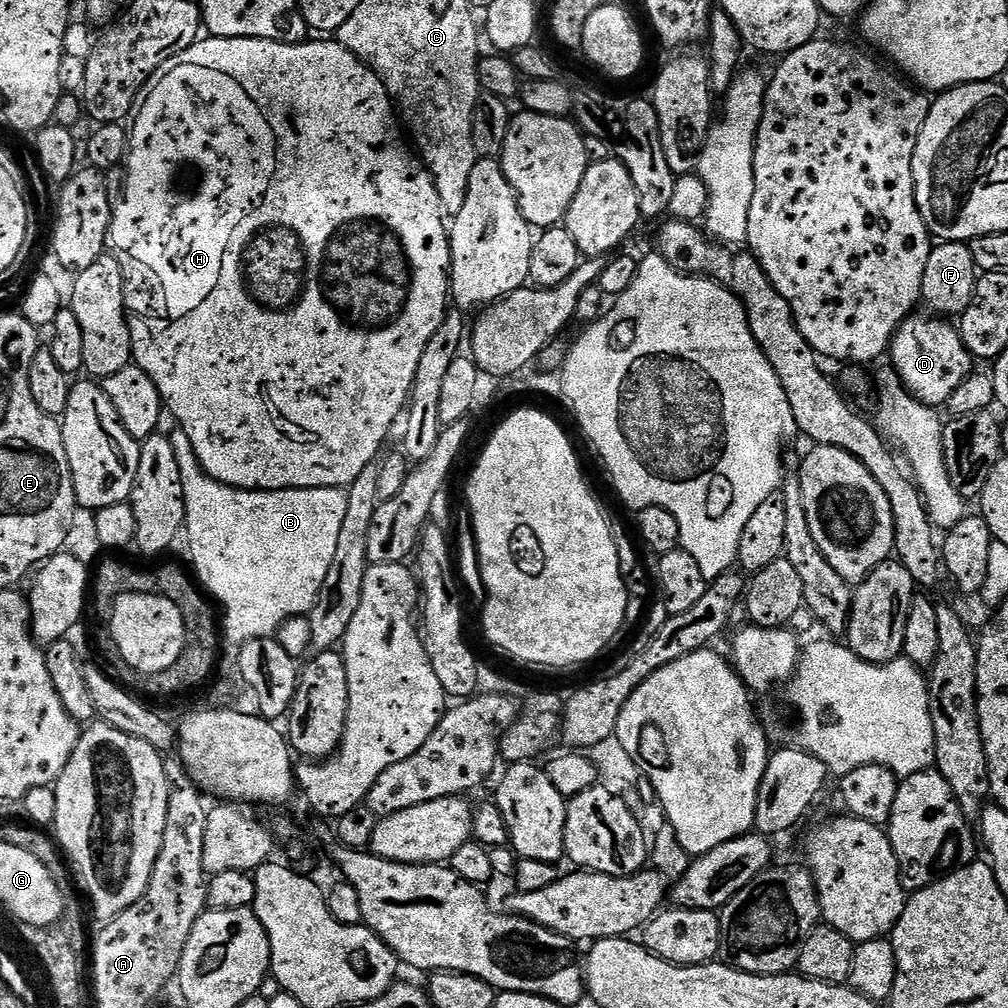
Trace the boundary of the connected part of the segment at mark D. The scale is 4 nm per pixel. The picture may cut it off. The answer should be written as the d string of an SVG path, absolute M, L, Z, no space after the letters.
M919 314L913 315L904 321L899 328L896 329L896 335L892 337L890 345L890 357L892 356L892 364L895 375L899 376L901 384L907 388L909 394L915 400L929 406L947 405L950 394L954 392L964 381L966 377L973 371L974 358L965 350L964 343L960 337L959 331L955 327L952 328L947 319L932 318L936 320L927 320Z

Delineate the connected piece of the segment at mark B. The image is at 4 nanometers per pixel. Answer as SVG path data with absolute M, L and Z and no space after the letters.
M183 434L175 435L169 440L174 446L182 480L183 531L186 536L188 532L188 552L196 567L195 579L218 608L220 603L223 639L243 646L248 640L271 637L292 616L307 616L338 546L338 530L342 530L342 518L346 518L347 491L343 488L283 488L277 492L247 492L244 488L231 488L210 479L194 455L190 440Z

